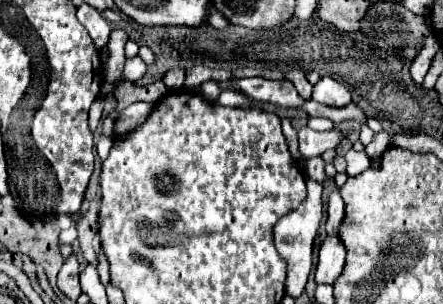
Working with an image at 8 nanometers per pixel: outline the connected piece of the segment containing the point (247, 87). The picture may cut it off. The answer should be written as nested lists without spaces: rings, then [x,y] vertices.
[[[263,77],[251,79],[235,79],[219,83],[221,89],[237,89],[255,101],[271,101],[281,107],[299,107],[305,101],[297,97],[295,87],[289,81],[269,81]]]

